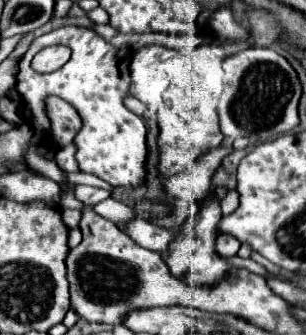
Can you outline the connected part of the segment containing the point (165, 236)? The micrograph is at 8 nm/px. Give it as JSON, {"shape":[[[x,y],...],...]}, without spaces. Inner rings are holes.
{"shape":[[[130,219],[128,223],[122,223],[122,231],[132,237],[138,245],[152,249],[152,251],[160,251],[166,255],[170,241],[174,239],[174,231],[162,229],[158,225],[152,225],[144,219]]]}

